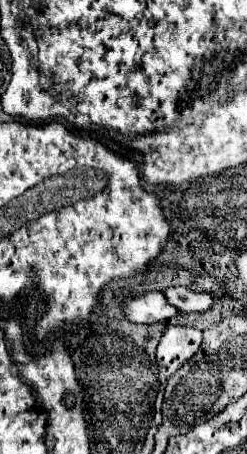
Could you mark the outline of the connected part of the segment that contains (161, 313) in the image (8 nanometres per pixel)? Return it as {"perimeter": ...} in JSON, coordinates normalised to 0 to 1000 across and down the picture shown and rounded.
{"perimeter":[[[599,643],[559,656],[526,656],[502,674],[502,687],[551,714],[615,714],[632,705],[680,705],[721,692],[721,678],[680,670],[656,643]]]}

